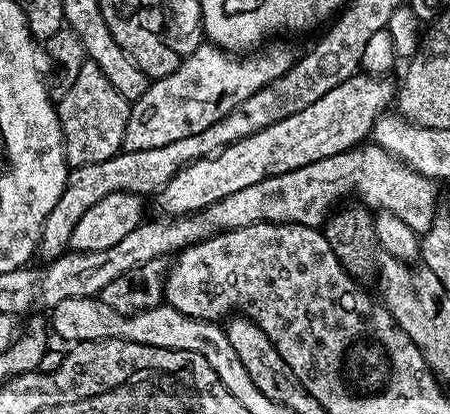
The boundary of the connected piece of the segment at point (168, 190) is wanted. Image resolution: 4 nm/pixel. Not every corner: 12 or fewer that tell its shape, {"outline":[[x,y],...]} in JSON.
{"outline":[[354,74],[176,172],[163,215],[365,143],[396,86]]}

